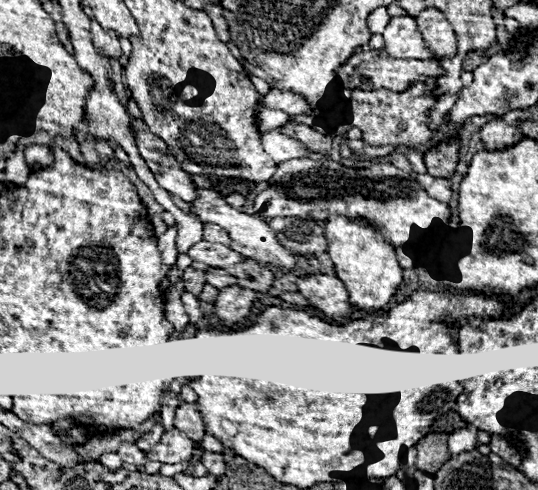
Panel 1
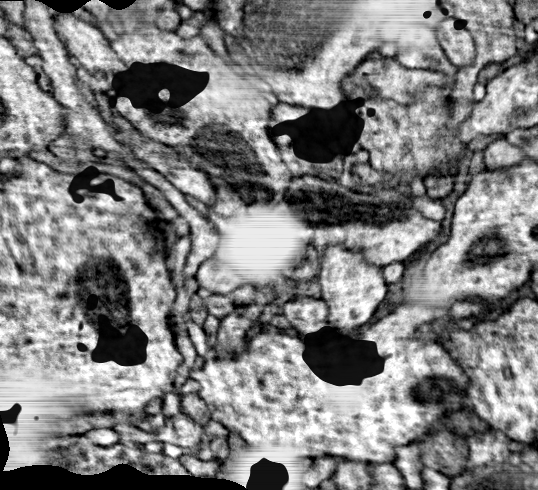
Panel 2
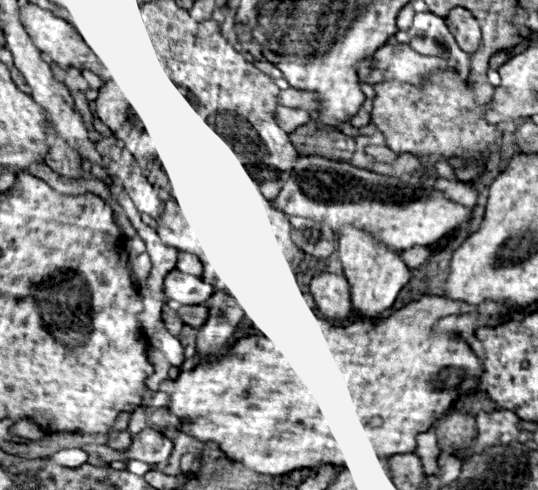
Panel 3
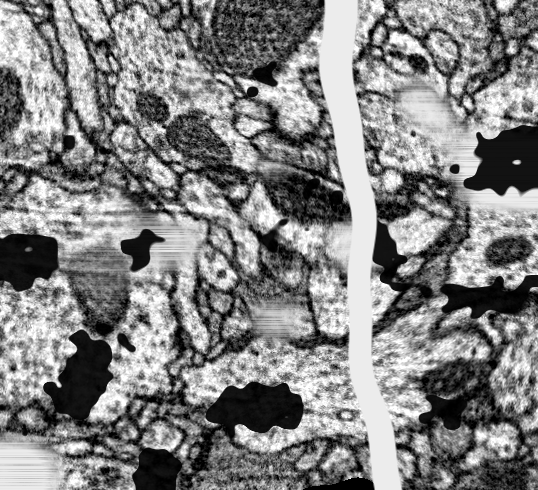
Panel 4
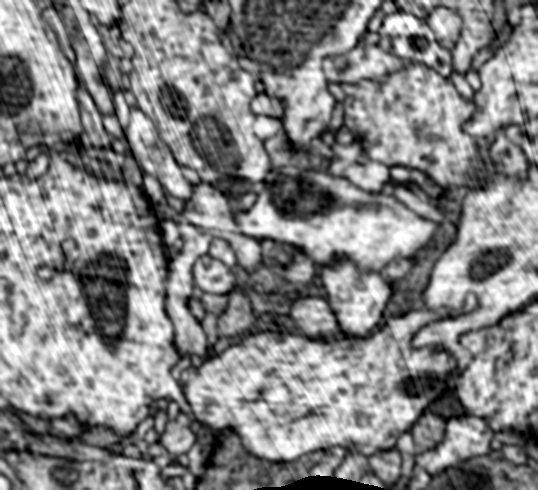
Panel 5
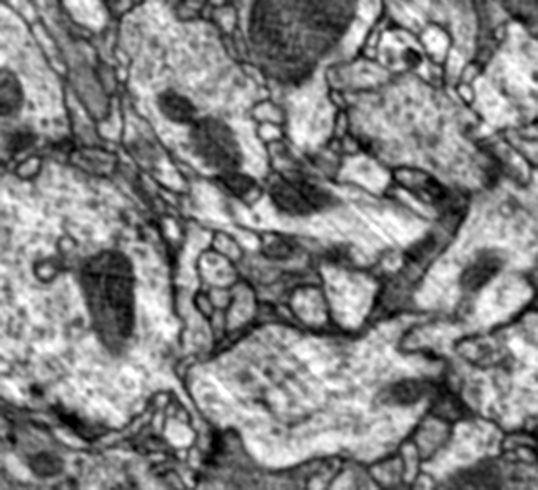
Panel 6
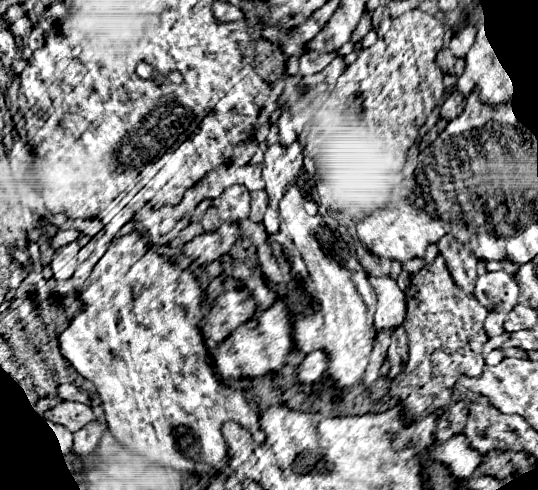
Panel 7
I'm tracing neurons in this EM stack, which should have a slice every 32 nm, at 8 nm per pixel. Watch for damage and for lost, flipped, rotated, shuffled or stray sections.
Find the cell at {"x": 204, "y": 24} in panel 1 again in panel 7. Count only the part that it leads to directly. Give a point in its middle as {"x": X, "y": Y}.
{"x": 383, "y": 96}

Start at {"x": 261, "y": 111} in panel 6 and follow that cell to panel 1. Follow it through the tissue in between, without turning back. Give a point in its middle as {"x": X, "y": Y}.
{"x": 289, "y": 100}

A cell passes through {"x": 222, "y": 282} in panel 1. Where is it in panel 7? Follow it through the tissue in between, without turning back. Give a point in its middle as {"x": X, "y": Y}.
{"x": 211, "y": 221}

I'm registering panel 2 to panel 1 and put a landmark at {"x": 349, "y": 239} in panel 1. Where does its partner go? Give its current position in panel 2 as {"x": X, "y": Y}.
{"x": 341, "y": 264}

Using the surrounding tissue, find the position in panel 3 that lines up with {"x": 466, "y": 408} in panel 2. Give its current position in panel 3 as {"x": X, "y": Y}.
{"x": 480, "y": 392}

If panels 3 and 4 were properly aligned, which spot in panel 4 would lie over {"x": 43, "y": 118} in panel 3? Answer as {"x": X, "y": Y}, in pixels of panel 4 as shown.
{"x": 69, "y": 108}

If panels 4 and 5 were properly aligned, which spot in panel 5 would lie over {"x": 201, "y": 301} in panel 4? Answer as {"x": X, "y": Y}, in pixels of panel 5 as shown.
{"x": 194, "y": 305}

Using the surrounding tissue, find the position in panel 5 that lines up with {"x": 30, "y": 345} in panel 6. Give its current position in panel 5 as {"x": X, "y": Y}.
{"x": 35, "y": 349}

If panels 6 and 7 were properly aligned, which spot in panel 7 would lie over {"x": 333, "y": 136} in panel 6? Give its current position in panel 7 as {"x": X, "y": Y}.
{"x": 400, "y": 261}

